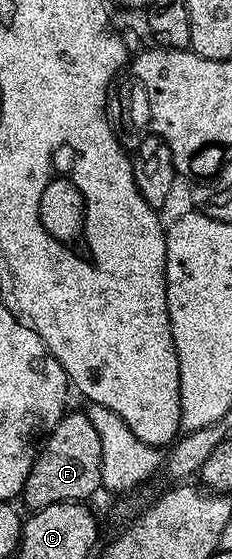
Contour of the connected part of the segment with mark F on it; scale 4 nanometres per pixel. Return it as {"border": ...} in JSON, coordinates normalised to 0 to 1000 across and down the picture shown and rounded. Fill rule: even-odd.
{"border":[[[289,735],[267,753],[207,775],[190,792],[159,803],[147,832],[95,871],[86,894],[99,894],[129,912],[259,898],[384,896],[384,887],[440,873],[435,825],[431,784],[366,735]]]}

